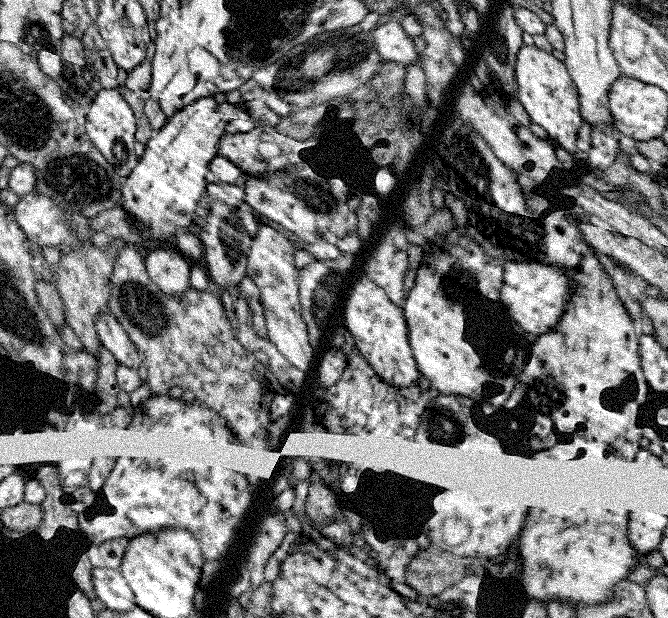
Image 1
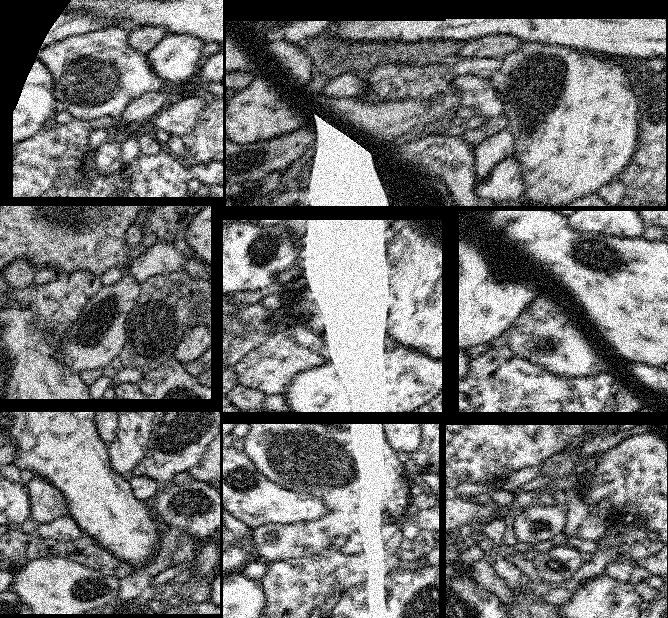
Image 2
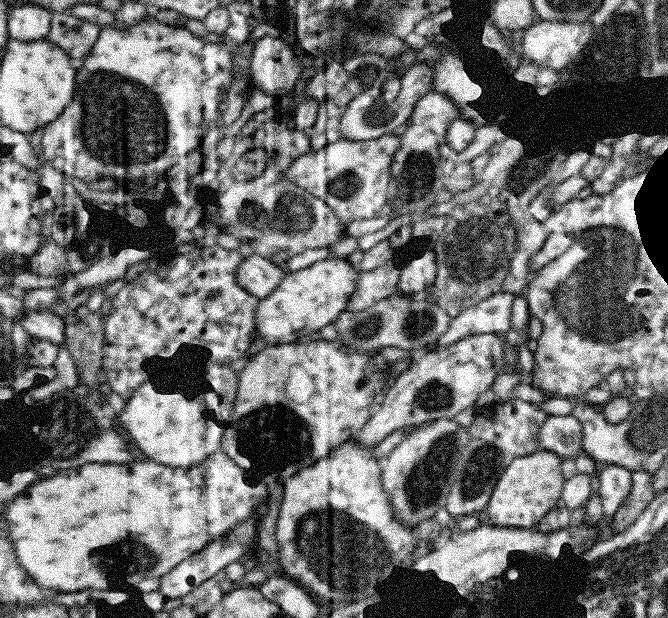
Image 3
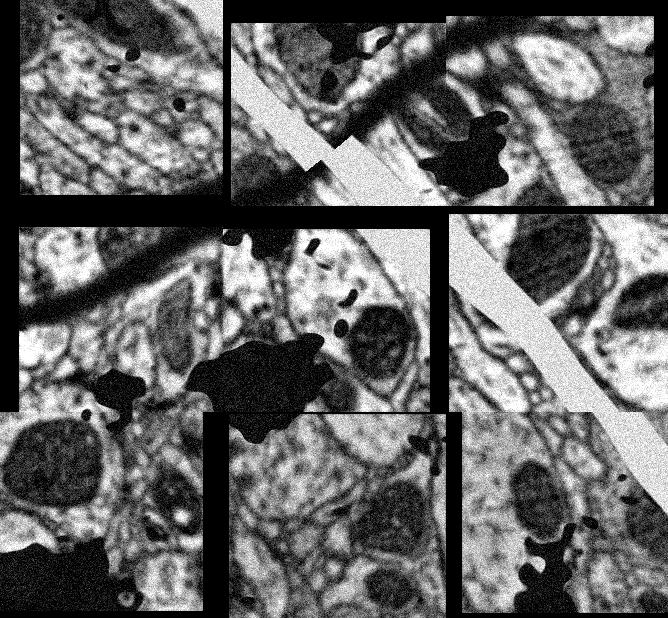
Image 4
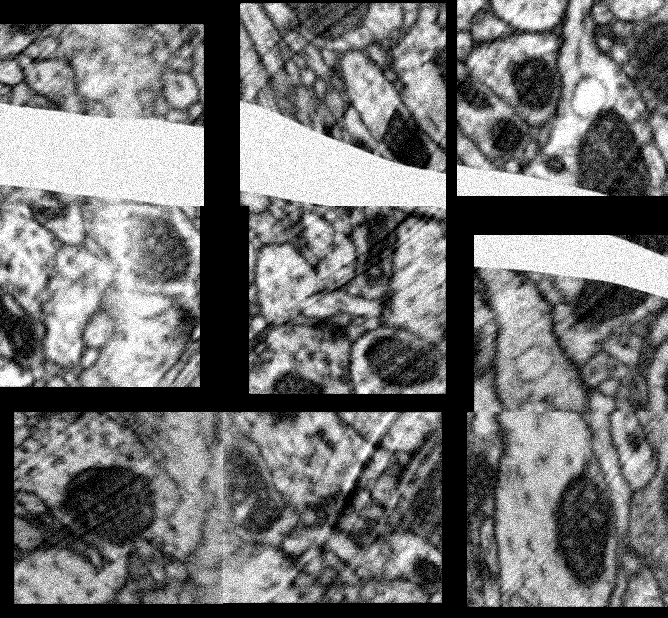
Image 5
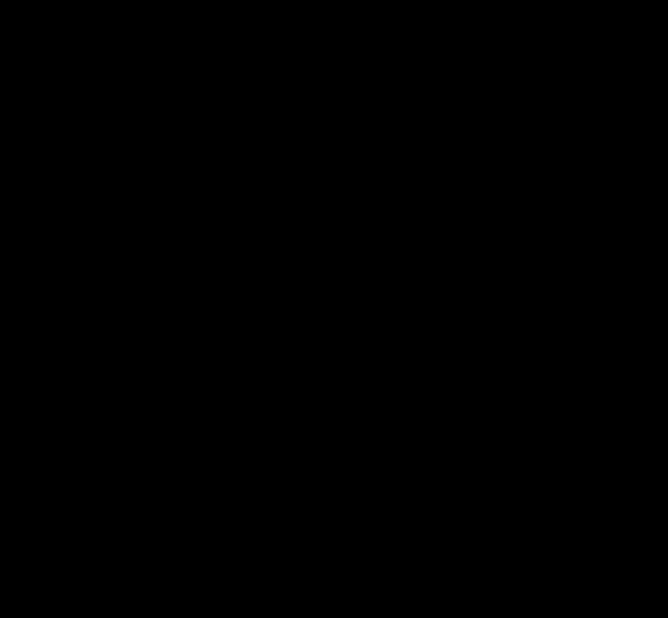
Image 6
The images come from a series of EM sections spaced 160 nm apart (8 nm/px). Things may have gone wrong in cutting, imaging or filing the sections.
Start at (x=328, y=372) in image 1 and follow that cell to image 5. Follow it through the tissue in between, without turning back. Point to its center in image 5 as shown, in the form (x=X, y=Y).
(x=322, y=305)

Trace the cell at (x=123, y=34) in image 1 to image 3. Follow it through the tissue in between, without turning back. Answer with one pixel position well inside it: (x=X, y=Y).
(x=514, y=12)

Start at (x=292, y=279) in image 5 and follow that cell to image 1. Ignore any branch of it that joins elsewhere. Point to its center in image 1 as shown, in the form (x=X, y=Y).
(x=377, y=327)

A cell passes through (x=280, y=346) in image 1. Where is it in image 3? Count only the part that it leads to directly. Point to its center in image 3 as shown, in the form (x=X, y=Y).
(x=351, y=176)

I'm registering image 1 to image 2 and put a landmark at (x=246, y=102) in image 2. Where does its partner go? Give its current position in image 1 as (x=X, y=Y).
(x=547, y=58)

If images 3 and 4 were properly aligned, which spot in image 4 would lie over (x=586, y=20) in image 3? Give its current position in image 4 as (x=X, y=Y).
(x=34, y=19)

